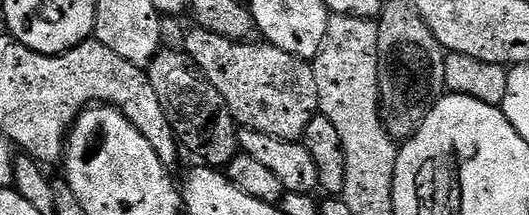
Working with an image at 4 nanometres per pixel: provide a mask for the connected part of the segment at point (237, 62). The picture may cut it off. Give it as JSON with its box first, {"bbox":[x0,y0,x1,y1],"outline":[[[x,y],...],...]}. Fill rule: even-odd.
{"bbox":[185,26,319,141],"outline":[[[194,26],[186,33],[185,53],[224,96],[242,128],[253,128],[281,140],[301,141],[308,122],[319,115],[314,69],[307,61],[280,50],[275,44],[254,43],[229,40]]]}

